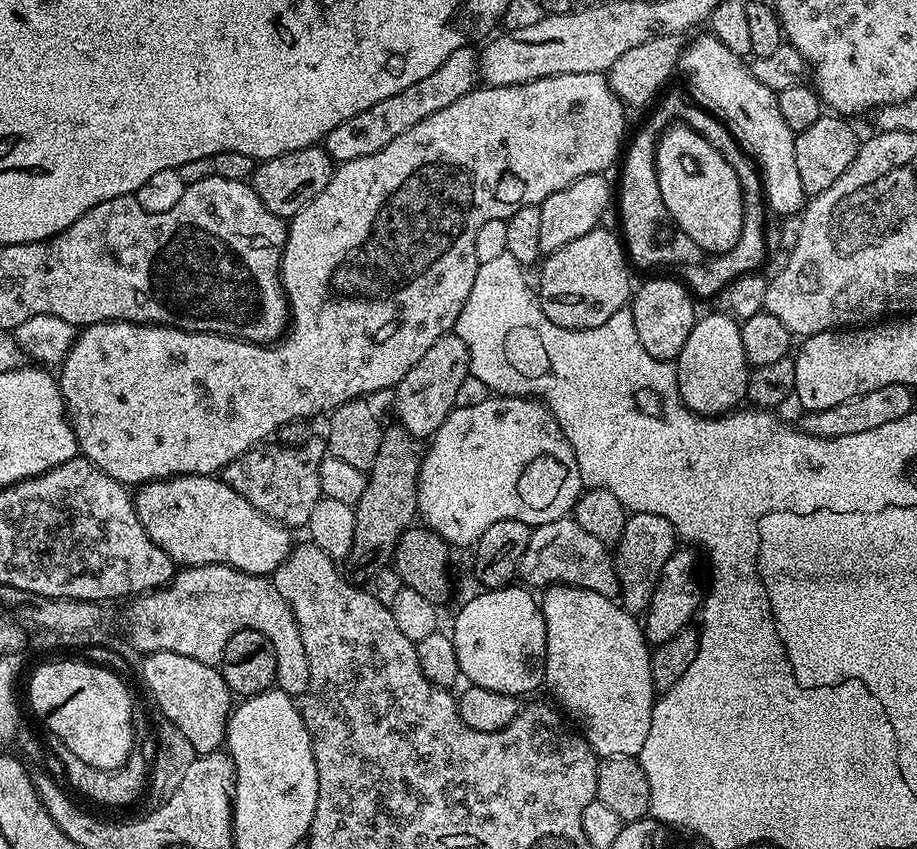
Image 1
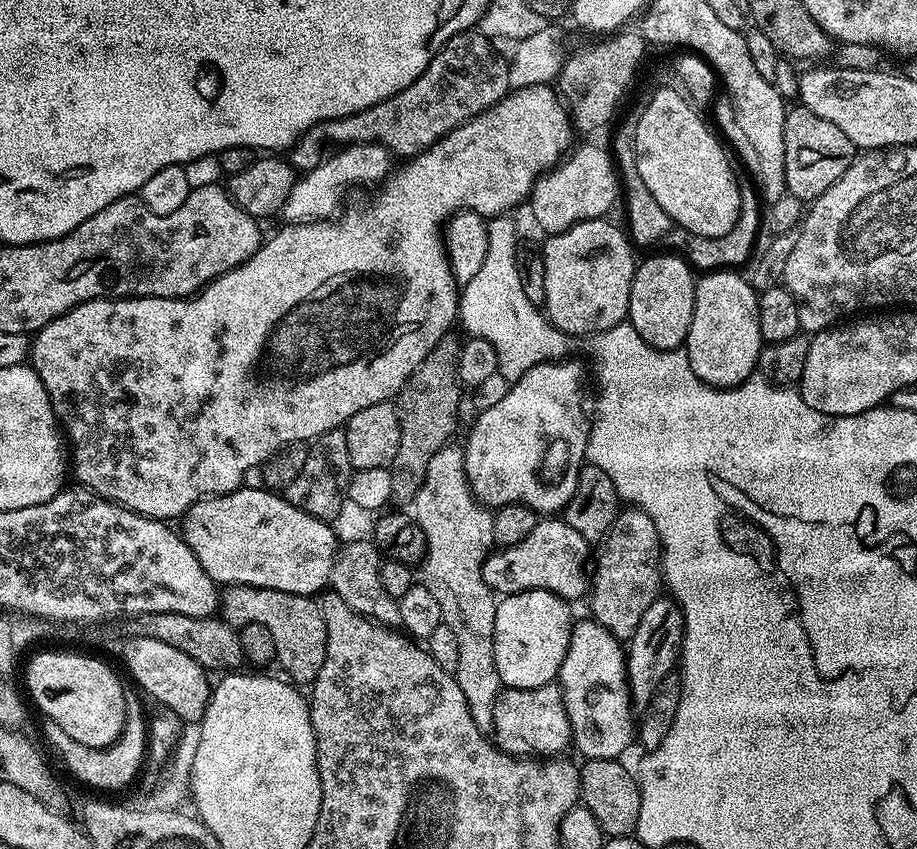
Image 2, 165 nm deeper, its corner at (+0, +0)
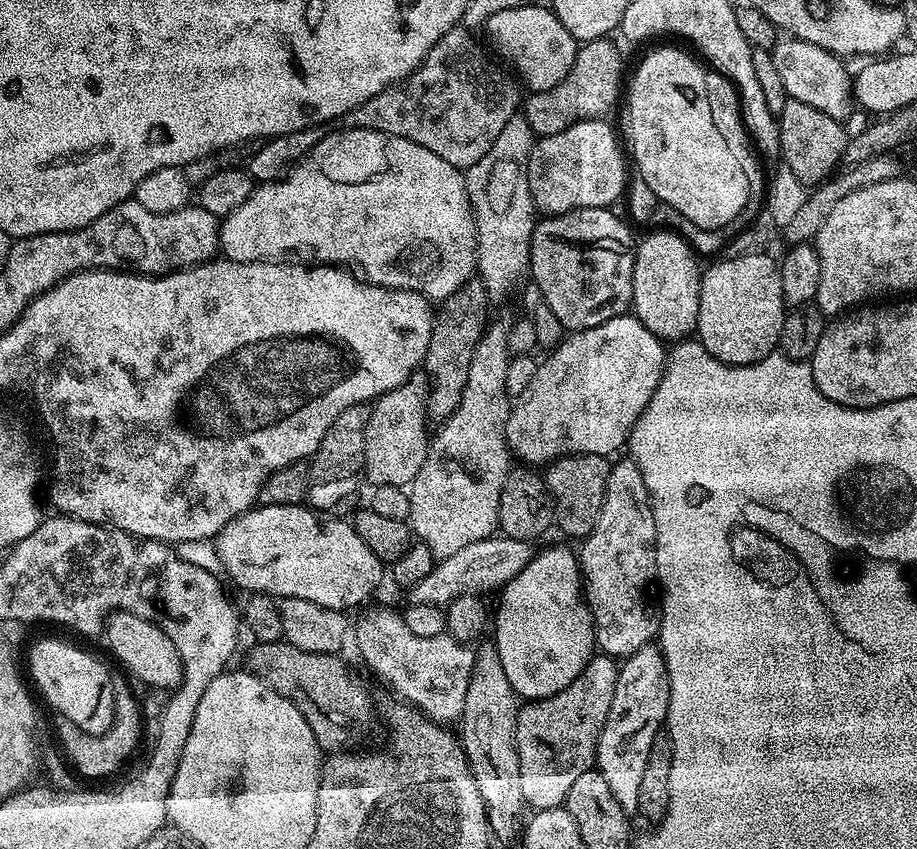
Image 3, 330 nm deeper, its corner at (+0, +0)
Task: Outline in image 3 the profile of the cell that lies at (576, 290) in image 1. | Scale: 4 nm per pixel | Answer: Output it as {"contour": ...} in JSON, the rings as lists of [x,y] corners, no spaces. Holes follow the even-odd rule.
{"contour":[[[611,207],[579,208],[561,216],[548,216],[532,232],[530,276],[536,279],[539,299],[554,310],[554,318],[569,333],[602,326],[602,322],[610,322],[610,318],[623,316],[631,309],[637,241],[632,240],[631,230],[612,211]]]}

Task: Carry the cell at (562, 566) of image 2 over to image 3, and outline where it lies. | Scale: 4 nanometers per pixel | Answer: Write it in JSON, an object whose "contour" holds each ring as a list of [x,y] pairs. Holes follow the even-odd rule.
{"contour":[[[493,534],[482,542],[470,542],[470,546],[462,546],[462,550],[450,554],[450,558],[437,560],[422,582],[407,589],[407,603],[444,608],[454,598],[480,596],[492,591],[495,593],[510,583],[532,561],[533,555],[534,548],[529,541],[512,540],[503,534]]]}

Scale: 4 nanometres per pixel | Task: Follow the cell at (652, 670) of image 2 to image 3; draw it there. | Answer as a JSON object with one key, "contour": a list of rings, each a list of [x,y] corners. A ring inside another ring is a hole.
{"contour":[[[655,643],[642,646],[638,654],[623,657],[619,670],[618,686],[614,686],[614,702],[598,738],[594,768],[602,774],[602,778],[606,778],[614,798],[618,798],[618,806],[632,814],[638,806],[638,793],[646,761],[650,758],[650,746],[654,746],[654,738],[661,735],[668,718],[670,686],[664,655]]]}

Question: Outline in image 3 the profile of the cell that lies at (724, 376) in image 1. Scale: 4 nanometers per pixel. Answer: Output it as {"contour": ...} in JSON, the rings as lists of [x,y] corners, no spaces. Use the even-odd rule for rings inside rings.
{"contour":[[[767,251],[762,254],[746,254],[729,260],[720,258],[703,269],[700,278],[700,305],[695,335],[702,346],[714,358],[724,364],[757,364],[762,358],[777,351],[786,315],[786,305],[782,294],[780,265],[771,260]]]}

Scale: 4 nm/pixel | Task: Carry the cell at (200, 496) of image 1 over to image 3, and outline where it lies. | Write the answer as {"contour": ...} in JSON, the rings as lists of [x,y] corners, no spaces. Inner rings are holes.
{"contour":[[[260,504],[259,506],[252,507],[249,512],[242,513],[238,518],[234,518],[214,538],[216,553],[220,559],[223,575],[228,575],[238,587],[245,588],[245,593],[248,594],[265,592],[267,596],[286,600],[290,598],[306,598],[306,602],[318,602],[318,606],[326,606],[330,610],[338,610],[342,613],[347,613],[349,611],[348,608],[357,607],[356,609],[359,609],[361,606],[367,605],[371,601],[368,599],[375,594],[376,587],[383,580],[386,580],[385,565],[376,557],[374,550],[370,550],[370,546],[366,546],[366,542],[362,542],[362,538],[358,538],[358,534],[352,529],[352,525],[347,519],[319,520],[315,515],[319,516],[311,507],[304,504],[291,504],[290,506],[266,506],[265,504]]]}

